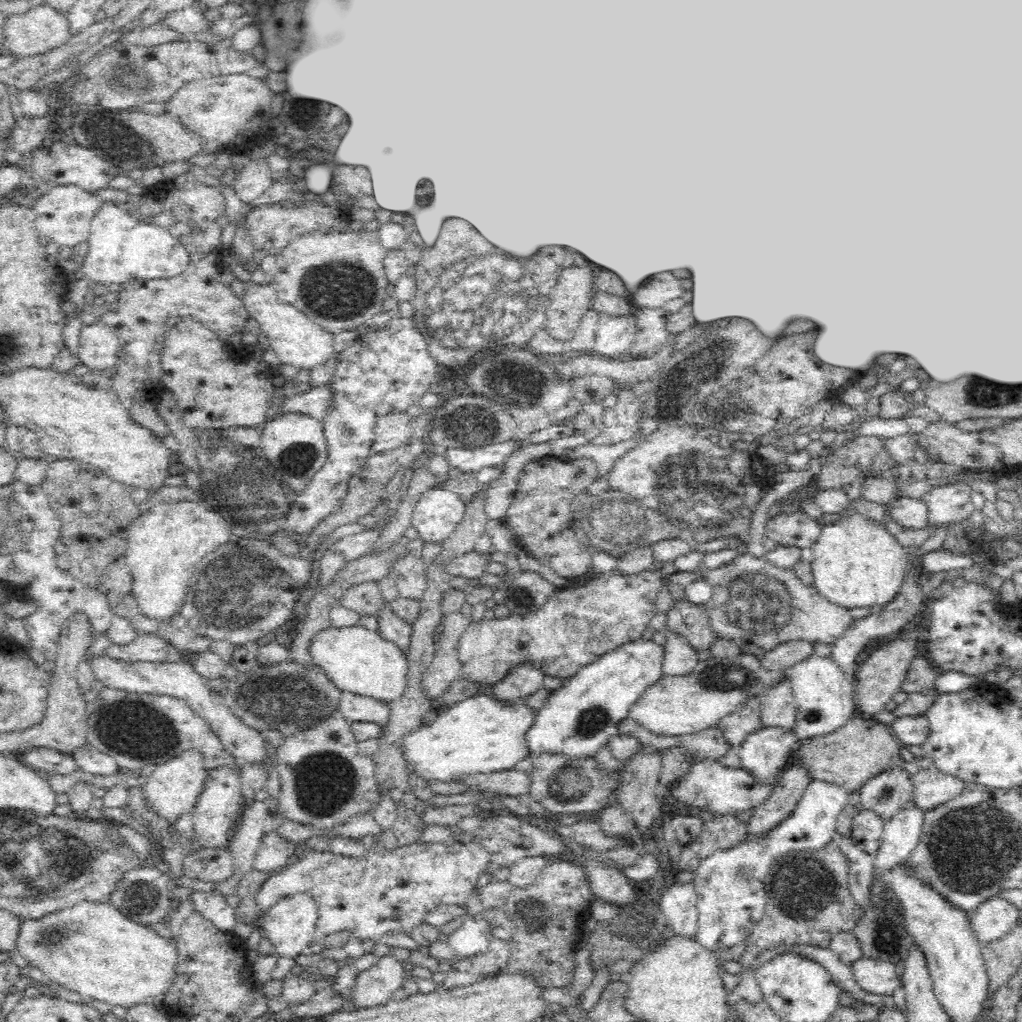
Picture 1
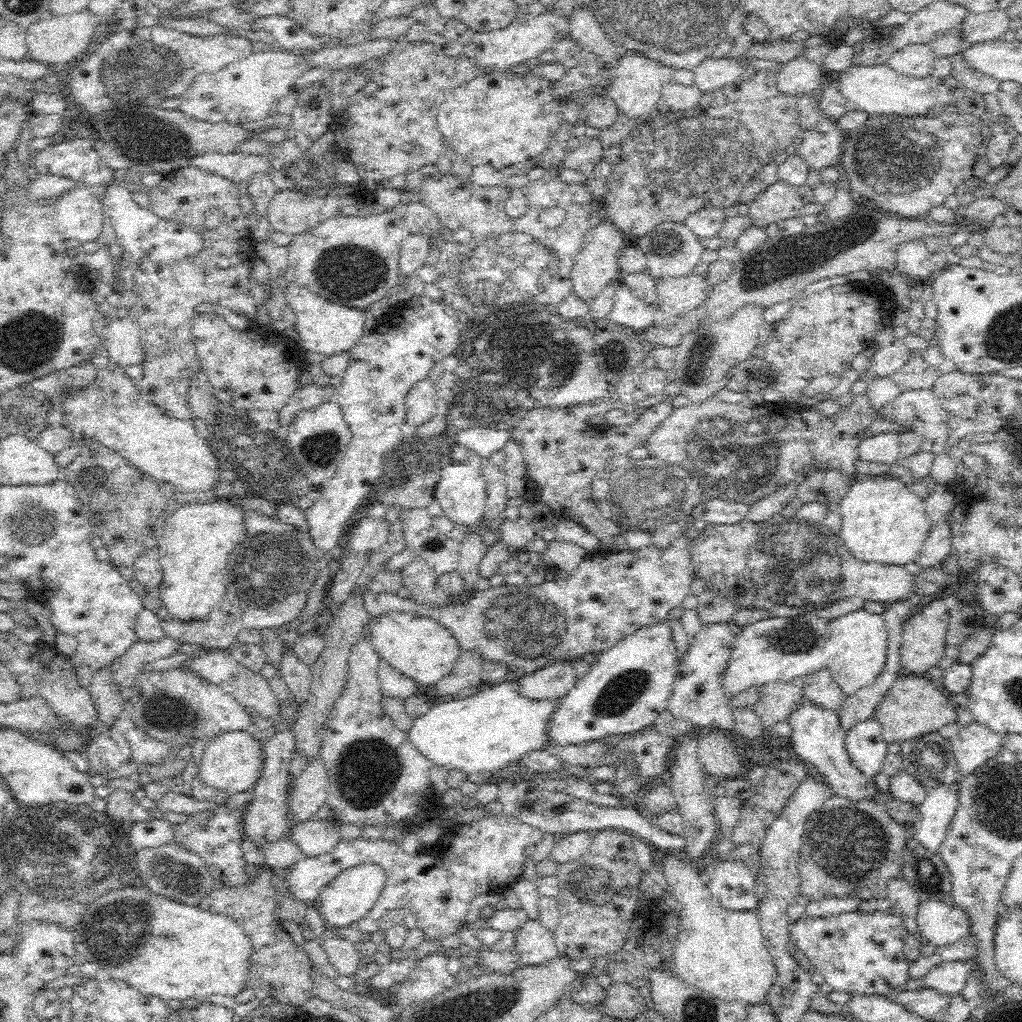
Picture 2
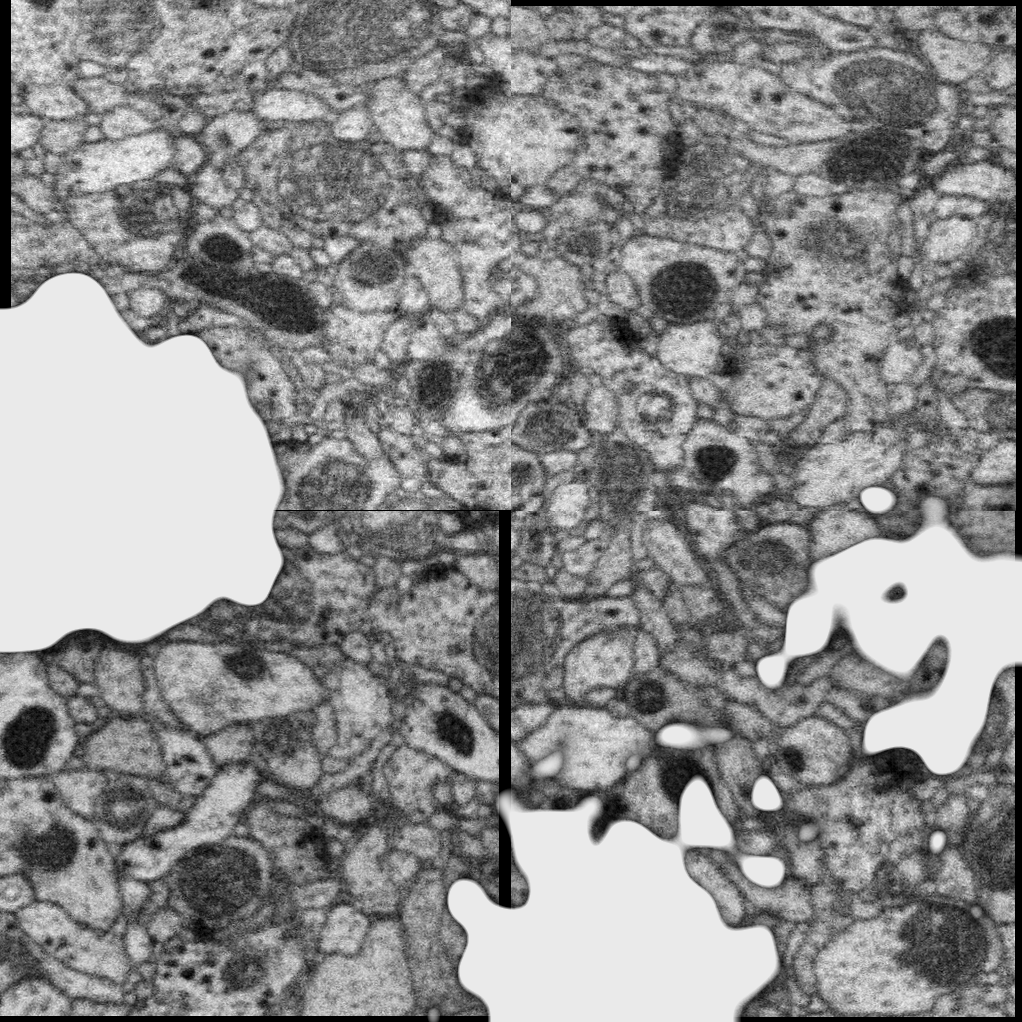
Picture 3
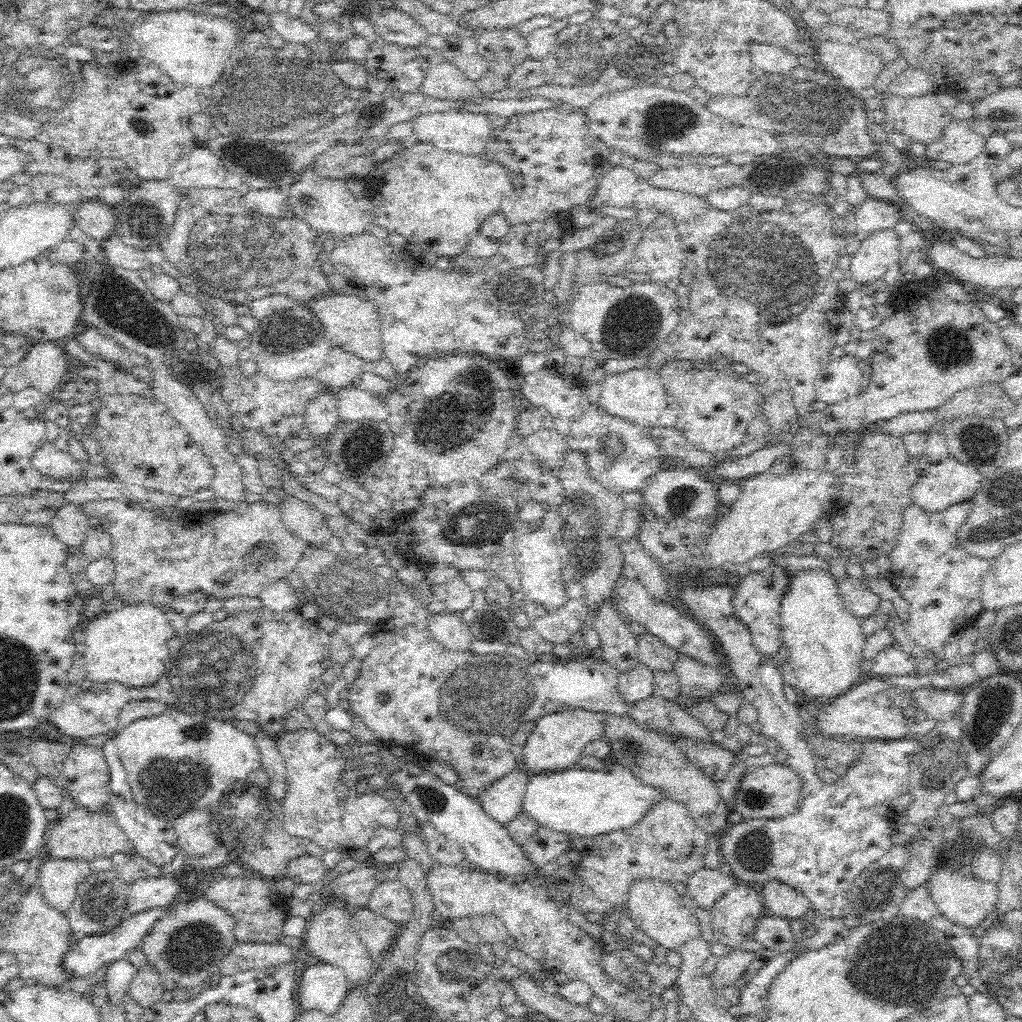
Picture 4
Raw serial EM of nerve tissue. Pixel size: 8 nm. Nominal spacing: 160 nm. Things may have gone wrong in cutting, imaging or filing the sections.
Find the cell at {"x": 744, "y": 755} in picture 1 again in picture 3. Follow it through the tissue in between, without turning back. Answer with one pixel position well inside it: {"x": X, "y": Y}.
{"x": 148, "y": 859}

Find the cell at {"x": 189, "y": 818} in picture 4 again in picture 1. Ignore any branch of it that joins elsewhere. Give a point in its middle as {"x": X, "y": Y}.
{"x": 778, "y": 708}

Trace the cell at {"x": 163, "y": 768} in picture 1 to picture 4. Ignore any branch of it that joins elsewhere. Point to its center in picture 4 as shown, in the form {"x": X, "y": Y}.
{"x": 773, "y": 790}

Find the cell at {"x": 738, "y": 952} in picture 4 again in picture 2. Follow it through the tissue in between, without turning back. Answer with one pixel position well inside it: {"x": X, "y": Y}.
{"x": 343, "y": 955}

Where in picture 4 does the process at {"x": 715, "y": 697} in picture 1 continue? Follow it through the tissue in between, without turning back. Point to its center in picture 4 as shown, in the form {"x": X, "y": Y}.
{"x": 176, "y": 763}

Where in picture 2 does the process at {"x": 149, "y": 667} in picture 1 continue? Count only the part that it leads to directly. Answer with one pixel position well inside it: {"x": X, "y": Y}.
{"x": 251, "y": 689}

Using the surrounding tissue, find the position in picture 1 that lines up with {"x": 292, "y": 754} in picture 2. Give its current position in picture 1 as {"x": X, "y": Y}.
{"x": 249, "y": 767}

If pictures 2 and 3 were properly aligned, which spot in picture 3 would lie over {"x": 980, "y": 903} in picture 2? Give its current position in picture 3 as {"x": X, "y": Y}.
{"x": 85, "y": 949}

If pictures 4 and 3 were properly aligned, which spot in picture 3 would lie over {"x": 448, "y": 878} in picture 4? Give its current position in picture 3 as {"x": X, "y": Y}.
{"x": 480, "y": 824}

